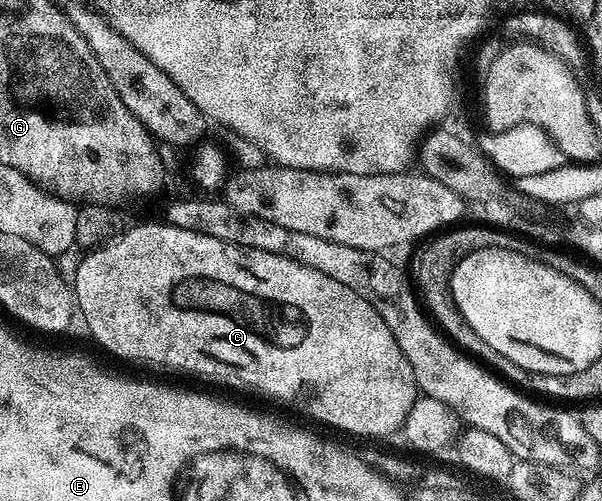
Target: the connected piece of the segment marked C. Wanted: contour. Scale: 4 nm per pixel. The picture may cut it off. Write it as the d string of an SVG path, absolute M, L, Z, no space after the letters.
M144 222L141 226L129 225L119 238L113 238L111 242L99 247L92 248L87 251L88 254L76 266L76 284L74 282L74 306L84 317L84 322L88 325L88 330L92 333L92 338L105 350L108 354L113 354L116 358L129 358L132 362L157 362L160 366L173 366L176 370L189 370L192 374L205 374L208 378L233 378L236 382L241 382L244 386L253 386L256 390L261 390L264 394L269 394L272 398L281 398L284 402L293 402L296 406L301 406L306 413L312 418L317 418L320 422L325 422L328 426L337 426L340 430L345 430L348 434L365 434L368 438L380 438L383 434L392 434L401 429L404 425L404 418L410 412L410 408L416 403L418 391L416 381L414 380L414 372L410 372L410 364L406 360L406 356L402 356L402 348L398 348L398 344L394 340L394 336L390 332L390 328L386 328L386 324L382 320L382 316L378 316L378 312L366 300L362 300L362 296L358 296L346 284L338 284L338 280L334 280L330 276L326 276L322 272L318 272L315 268L306 268L302 264L298 264L294 260L286 260L286 256L274 256L274 252L258 252L250 248L242 248L234 244L226 244L222 240L214 240L214 236L202 236L202 232L190 232L186 228L178 228L171 224L163 226L160 222Z

